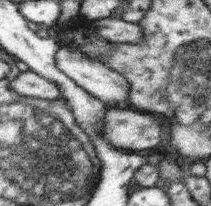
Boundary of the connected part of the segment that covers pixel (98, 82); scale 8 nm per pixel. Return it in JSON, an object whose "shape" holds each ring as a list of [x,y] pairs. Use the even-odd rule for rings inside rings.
{"shape":[[[61,48],[56,55],[56,63],[60,71],[64,71],[72,81],[109,107],[129,101],[130,83],[104,62],[88,58],[71,48]]]}

